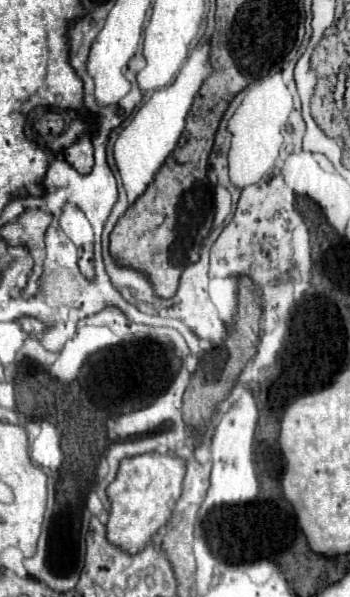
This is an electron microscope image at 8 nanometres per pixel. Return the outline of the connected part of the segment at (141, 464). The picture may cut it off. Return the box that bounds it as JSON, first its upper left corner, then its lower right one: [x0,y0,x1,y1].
[106,453,186,553]

